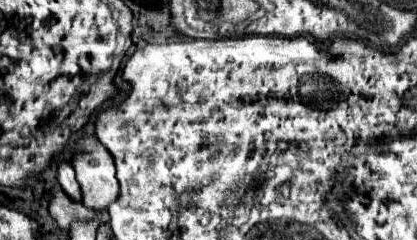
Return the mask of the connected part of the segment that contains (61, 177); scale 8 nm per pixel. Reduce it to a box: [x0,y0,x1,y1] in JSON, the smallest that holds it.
[58,163,82,201]

